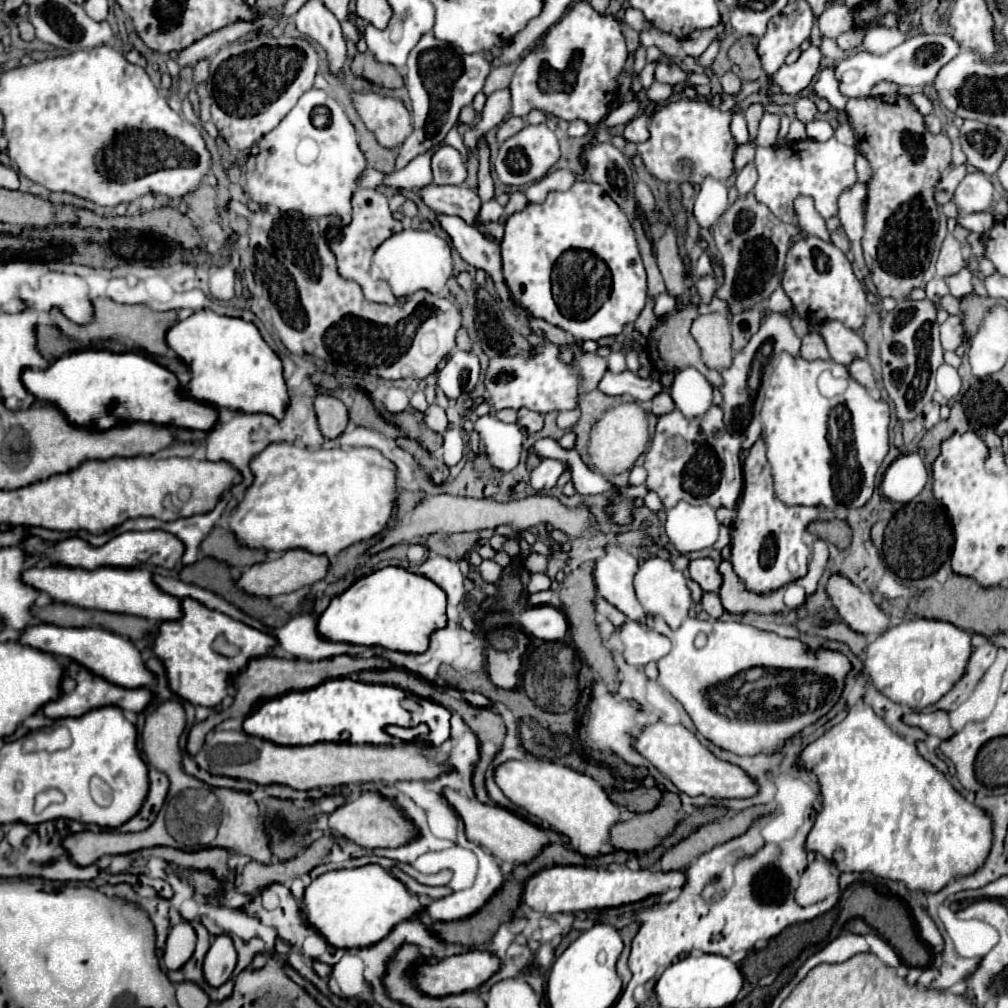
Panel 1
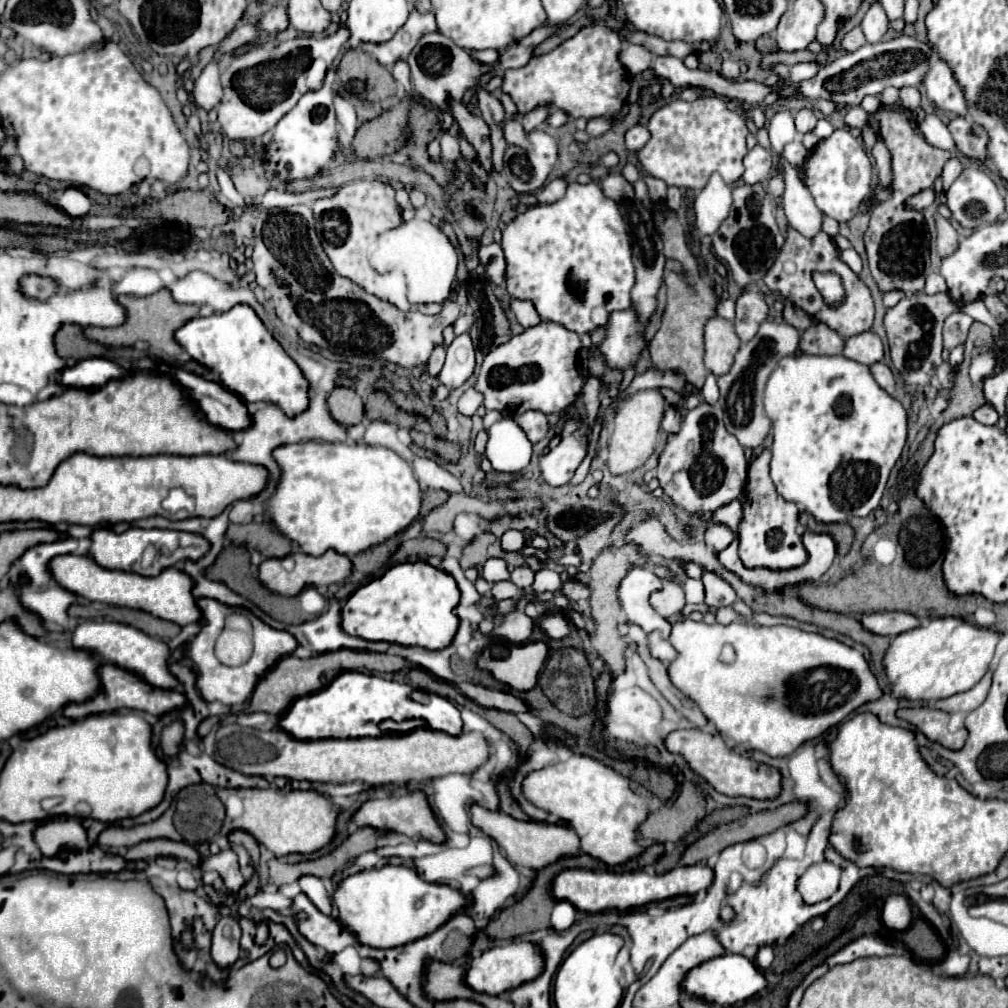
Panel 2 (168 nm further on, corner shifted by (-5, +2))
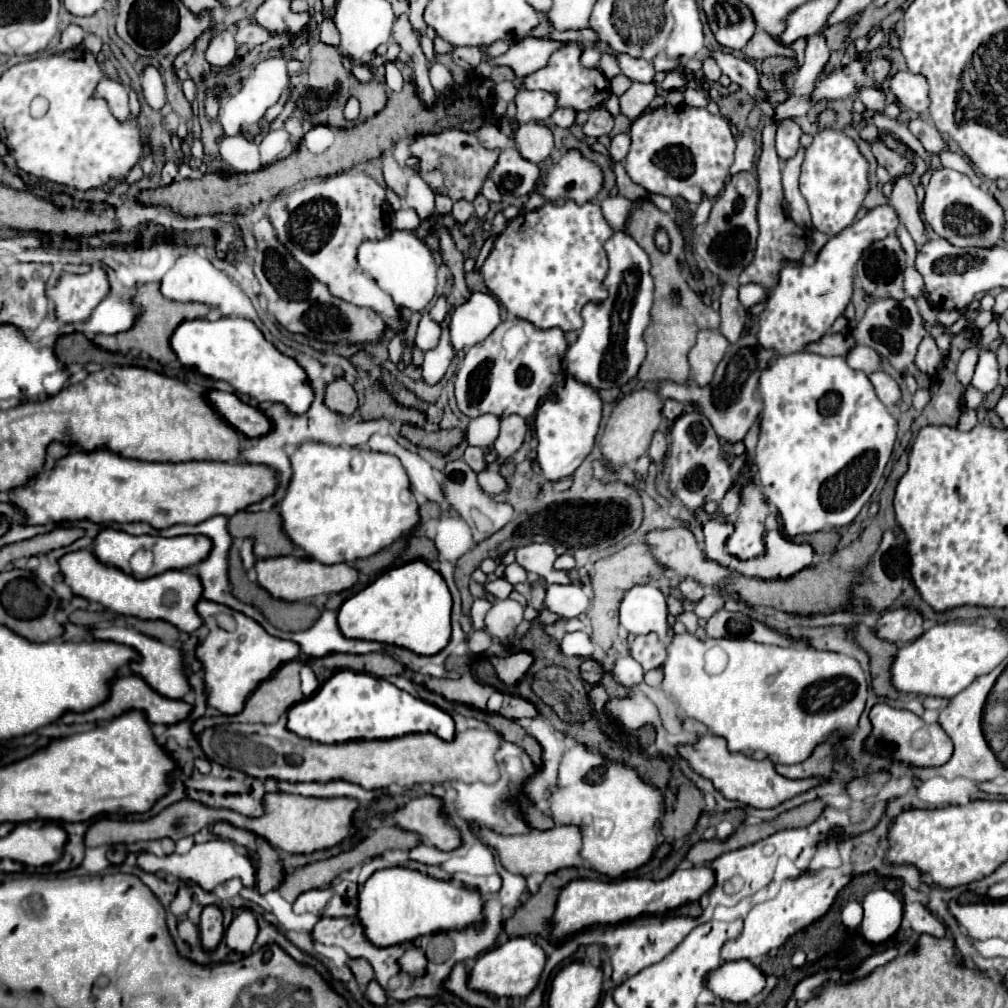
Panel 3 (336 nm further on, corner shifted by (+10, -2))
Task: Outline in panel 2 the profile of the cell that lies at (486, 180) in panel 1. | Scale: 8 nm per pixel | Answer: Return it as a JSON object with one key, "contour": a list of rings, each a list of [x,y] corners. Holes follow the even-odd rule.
{"contour":[[[447,101],[449,113],[459,123],[465,139],[475,147],[479,161],[487,171],[491,171],[491,143],[489,143],[489,125],[483,121],[481,115],[471,113],[461,101]]]}

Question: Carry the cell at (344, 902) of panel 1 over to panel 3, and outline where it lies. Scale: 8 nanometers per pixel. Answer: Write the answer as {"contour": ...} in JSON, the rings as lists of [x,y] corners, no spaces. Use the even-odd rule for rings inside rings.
{"contour":[[[392,867],[380,869],[358,889],[358,923],[366,939],[376,947],[404,945],[420,935],[464,929],[482,921],[482,901],[476,889],[456,887],[450,881],[436,881],[424,873]]]}

